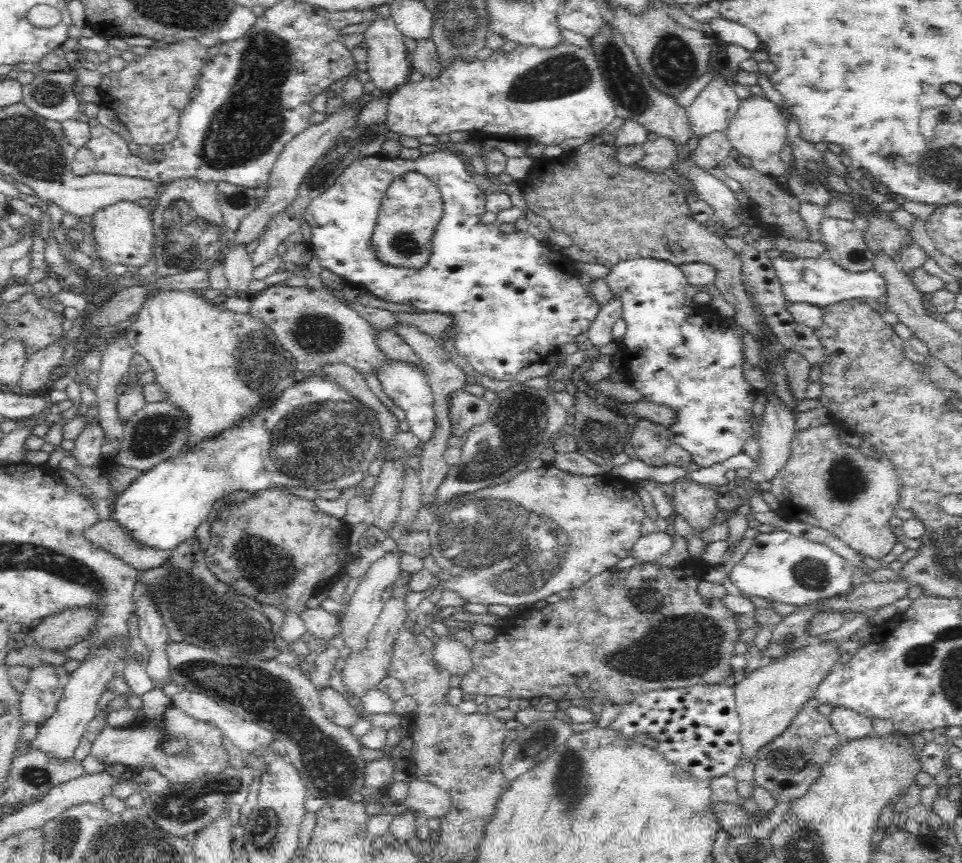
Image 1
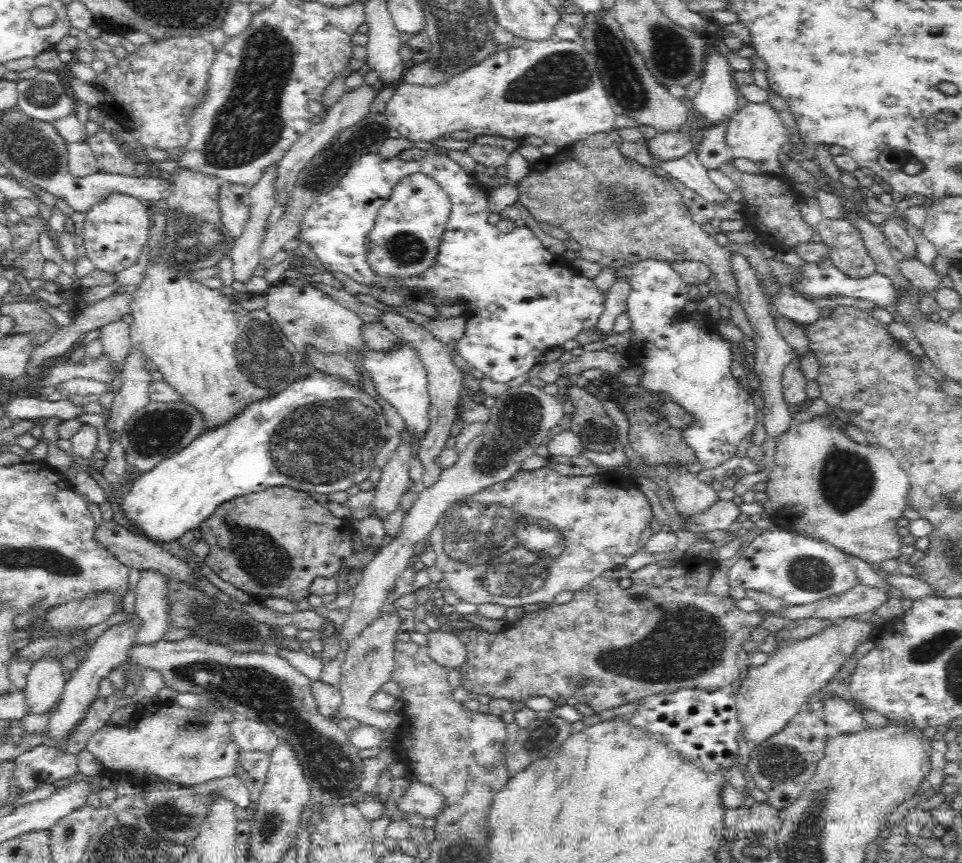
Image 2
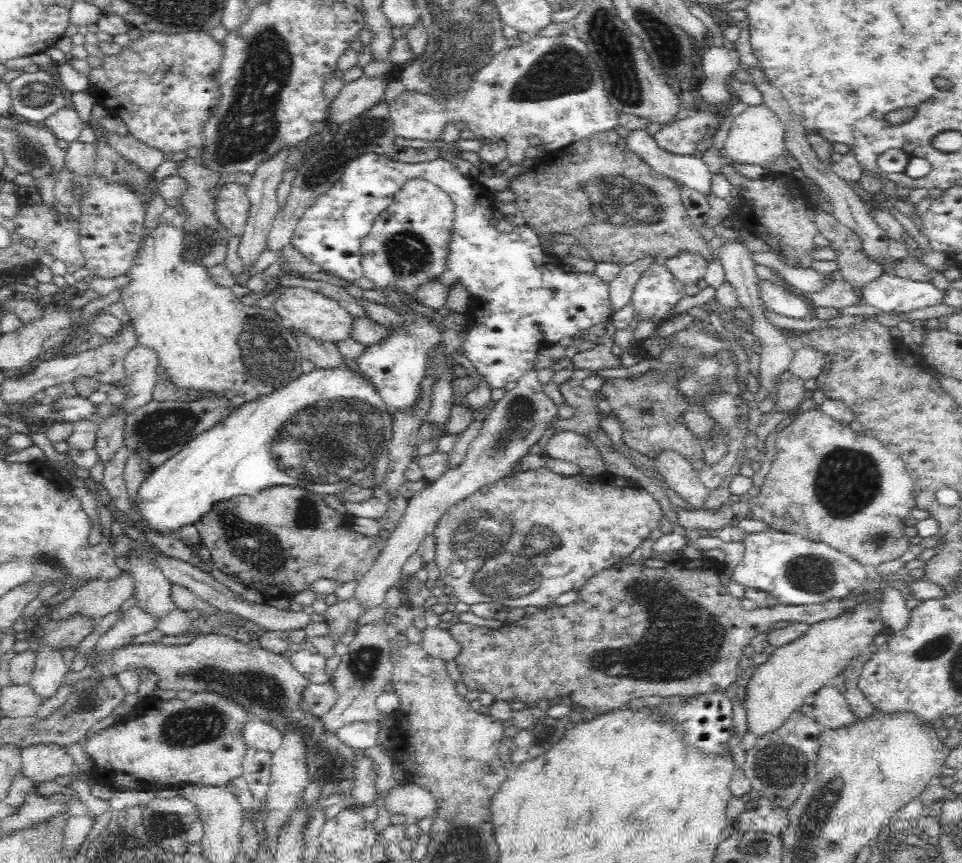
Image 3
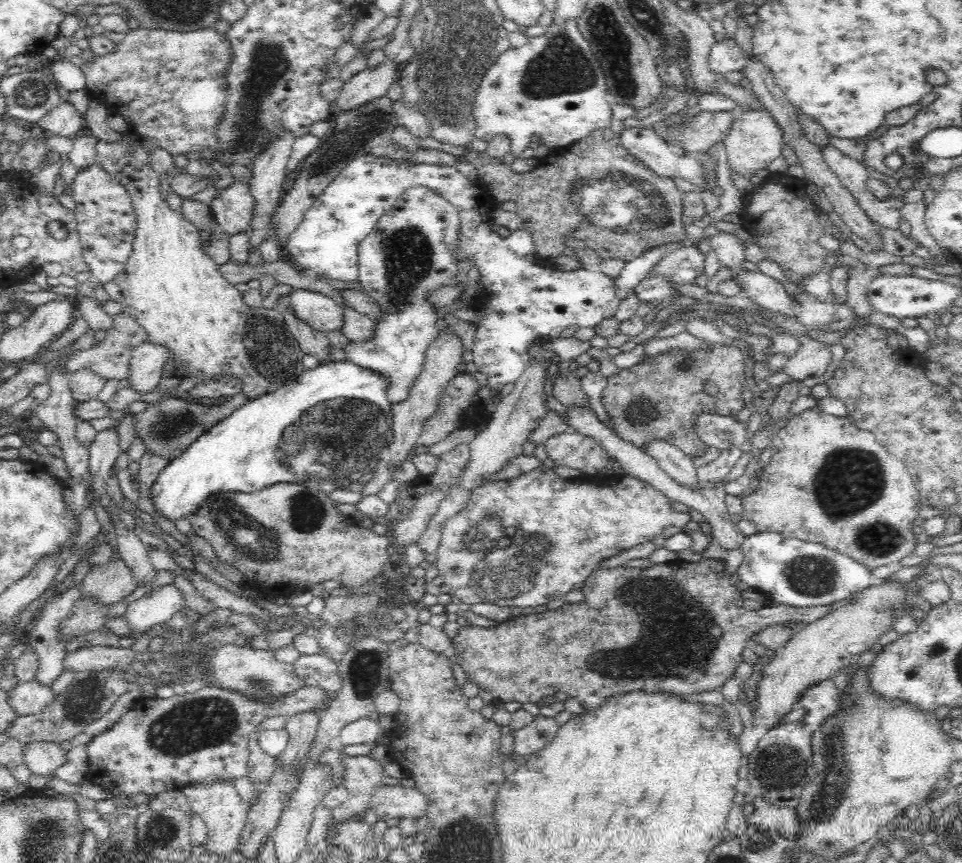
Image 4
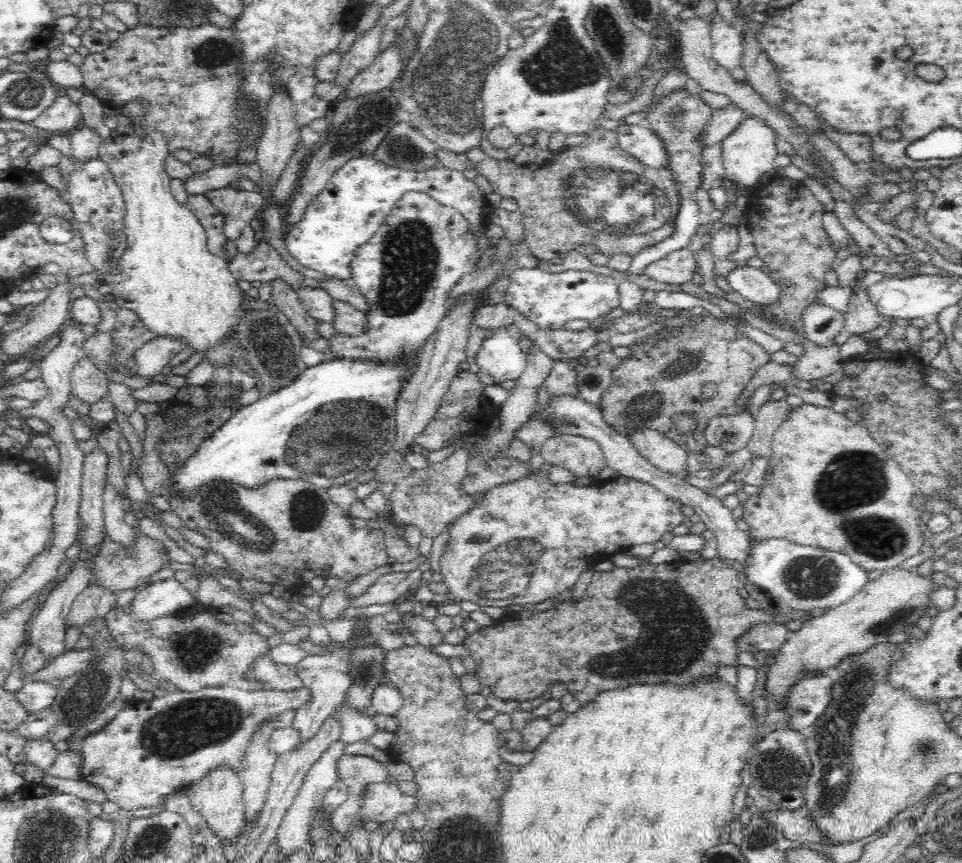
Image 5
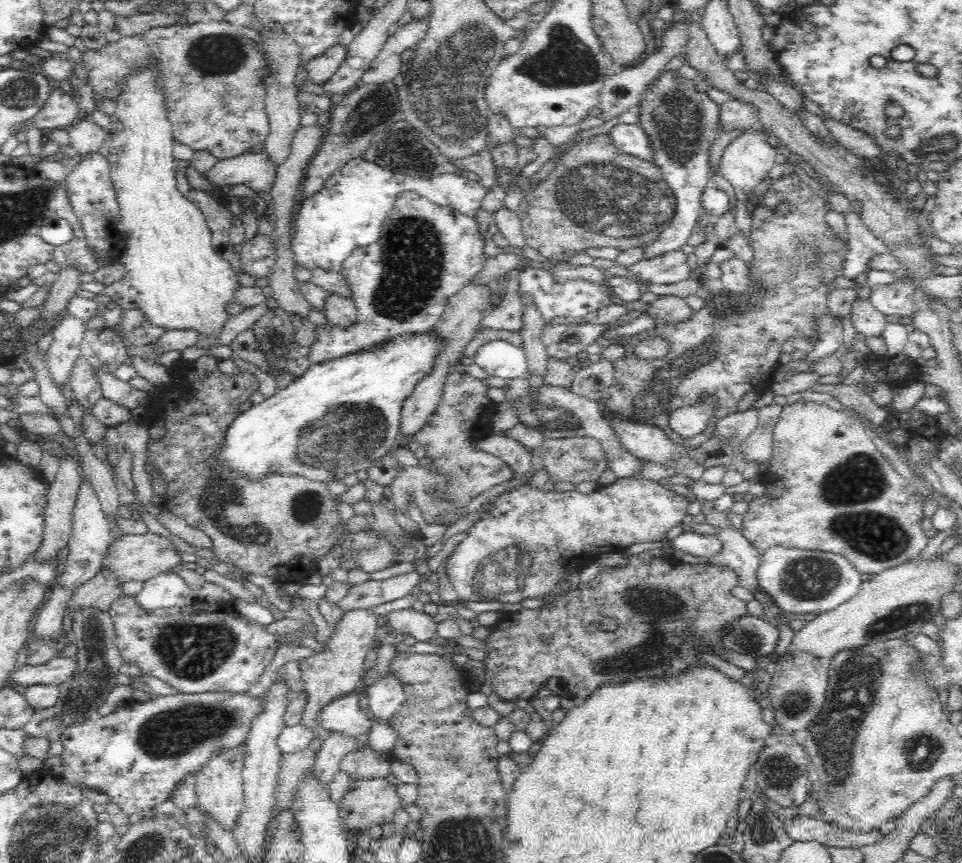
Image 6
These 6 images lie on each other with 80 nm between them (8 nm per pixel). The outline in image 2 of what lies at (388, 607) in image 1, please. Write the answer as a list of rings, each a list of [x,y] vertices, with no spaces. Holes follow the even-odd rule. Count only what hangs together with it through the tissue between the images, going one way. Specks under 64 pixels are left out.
[[[392,608],[381,614],[380,618],[376,618],[368,628],[364,628],[354,642],[349,643],[340,666],[338,687],[342,693],[342,706],[340,706],[339,720],[334,721],[336,724],[350,721],[353,724],[378,727],[383,732],[388,731],[393,734],[401,728],[403,720],[396,712],[380,713],[367,705],[368,699],[375,692],[380,691],[385,682],[391,680],[391,672],[394,668],[394,642],[400,631],[400,622],[402,618],[398,616],[398,609]]]

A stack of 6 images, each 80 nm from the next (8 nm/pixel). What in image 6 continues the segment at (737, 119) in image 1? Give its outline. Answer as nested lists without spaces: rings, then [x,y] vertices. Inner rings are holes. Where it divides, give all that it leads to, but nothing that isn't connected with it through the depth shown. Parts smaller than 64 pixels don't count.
[[[757,124],[744,127],[740,136],[730,140],[730,144],[723,150],[719,162],[719,171],[732,185],[739,204],[746,206],[750,192],[764,180],[772,166],[774,166],[774,156],[776,156],[776,149],[768,143],[766,132],[760,130]]]

